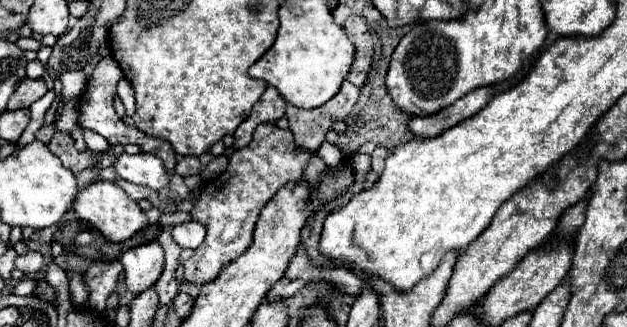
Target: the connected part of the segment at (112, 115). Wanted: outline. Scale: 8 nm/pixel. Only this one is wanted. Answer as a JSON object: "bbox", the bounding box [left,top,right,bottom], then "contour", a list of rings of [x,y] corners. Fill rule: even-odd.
{"bbox":[78,55,178,173],"contour":[[[110,55],[102,57],[100,63],[94,67],[94,73],[88,77],[86,93],[84,93],[84,95],[80,97],[80,101],[78,101],[78,113],[80,113],[78,123],[80,123],[82,127],[88,127],[88,129],[100,133],[110,145],[116,145],[116,143],[120,143],[120,145],[134,143],[134,145],[140,147],[140,151],[148,151],[148,153],[158,155],[158,157],[164,161],[166,171],[172,173],[172,171],[174,171],[174,165],[176,165],[176,161],[178,161],[178,155],[174,153],[174,149],[170,147],[170,143],[168,143],[168,141],[162,141],[162,139],[148,137],[146,133],[142,133],[140,129],[136,129],[134,125],[128,125],[126,121],[122,121],[122,119],[116,115],[112,99],[114,99],[116,85],[118,85],[120,79],[122,79],[122,69],[118,67],[118,63],[116,63]]]}

